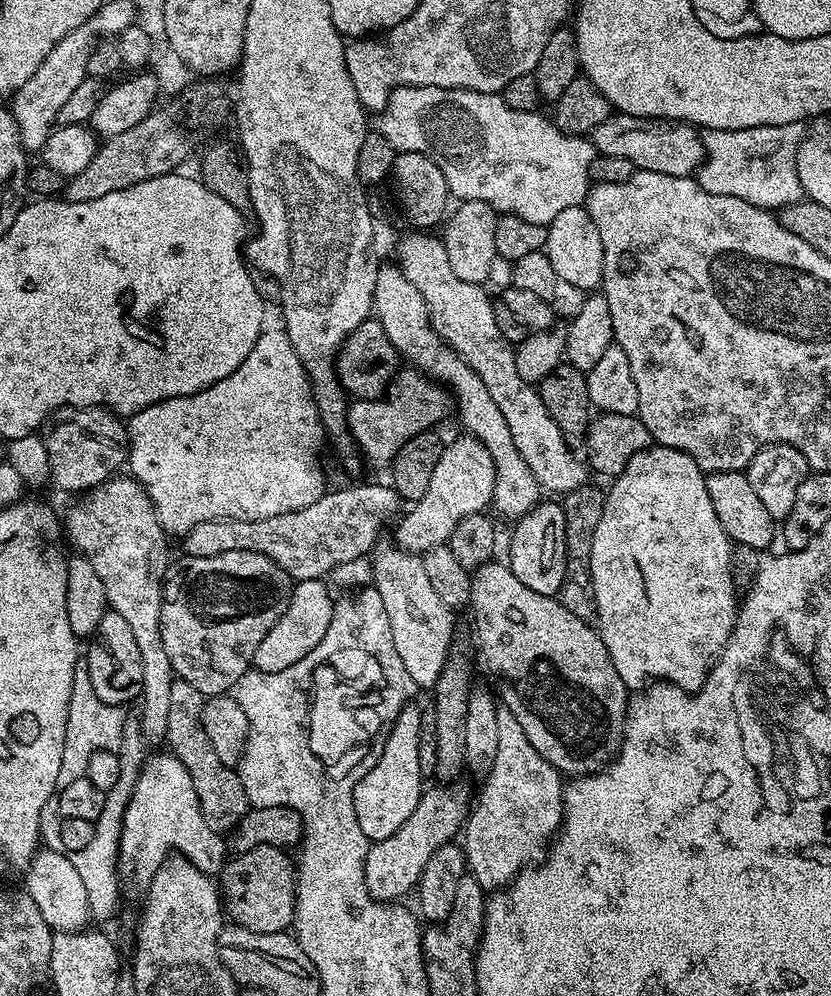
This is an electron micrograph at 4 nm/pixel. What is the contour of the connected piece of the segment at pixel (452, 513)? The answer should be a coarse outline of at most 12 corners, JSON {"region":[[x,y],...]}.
{"region":[[481,440],[441,447],[426,494],[395,543],[429,552],[491,505],[496,467]]}

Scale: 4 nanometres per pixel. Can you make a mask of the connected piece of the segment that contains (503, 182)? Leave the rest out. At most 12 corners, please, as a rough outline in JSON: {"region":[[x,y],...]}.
{"region":[[389,92],[378,130],[457,201],[547,226],[598,153],[495,92]]}

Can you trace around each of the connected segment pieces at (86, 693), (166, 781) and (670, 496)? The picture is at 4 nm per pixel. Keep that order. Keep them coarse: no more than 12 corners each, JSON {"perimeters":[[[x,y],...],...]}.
{"perimeters":[[[77,663],[61,781],[88,774],[96,752],[119,753],[124,712]],[[144,764],[118,835],[121,877],[151,880],[177,852],[219,873],[226,840],[190,770]],[[682,450],[606,488],[595,623],[629,690],[693,693],[736,625],[733,543]]]}

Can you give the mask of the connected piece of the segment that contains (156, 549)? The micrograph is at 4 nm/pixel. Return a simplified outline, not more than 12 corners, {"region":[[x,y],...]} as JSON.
{"region":[[128,474],[65,515],[142,650],[140,732],[165,743],[169,537]]}

